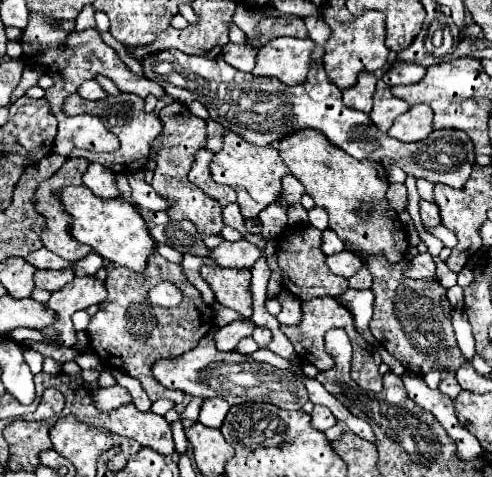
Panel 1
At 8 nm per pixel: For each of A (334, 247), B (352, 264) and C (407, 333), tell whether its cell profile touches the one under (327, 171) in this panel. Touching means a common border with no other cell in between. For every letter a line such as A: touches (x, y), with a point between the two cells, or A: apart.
A: touches (338, 237)
B: touches (351, 251)
C: touches (382, 256)

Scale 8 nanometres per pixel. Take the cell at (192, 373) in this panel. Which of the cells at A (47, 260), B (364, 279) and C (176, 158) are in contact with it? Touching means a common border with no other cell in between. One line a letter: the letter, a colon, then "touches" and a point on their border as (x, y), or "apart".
A: apart
B: apart
C: apart

